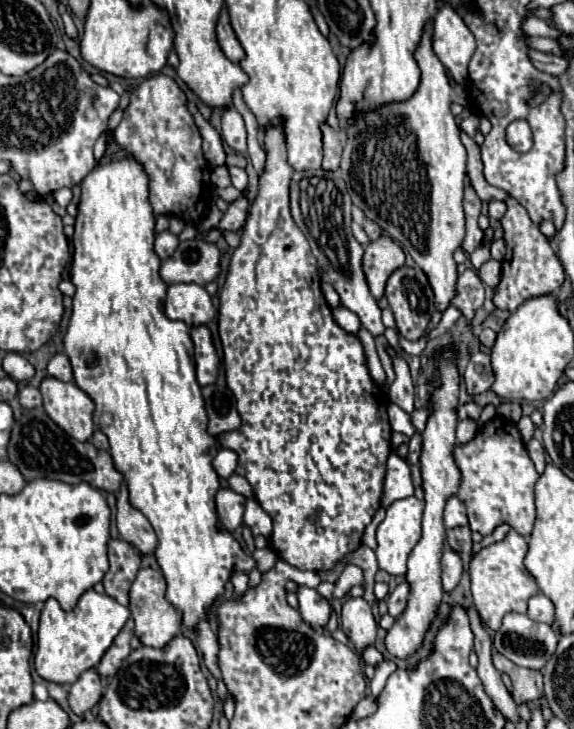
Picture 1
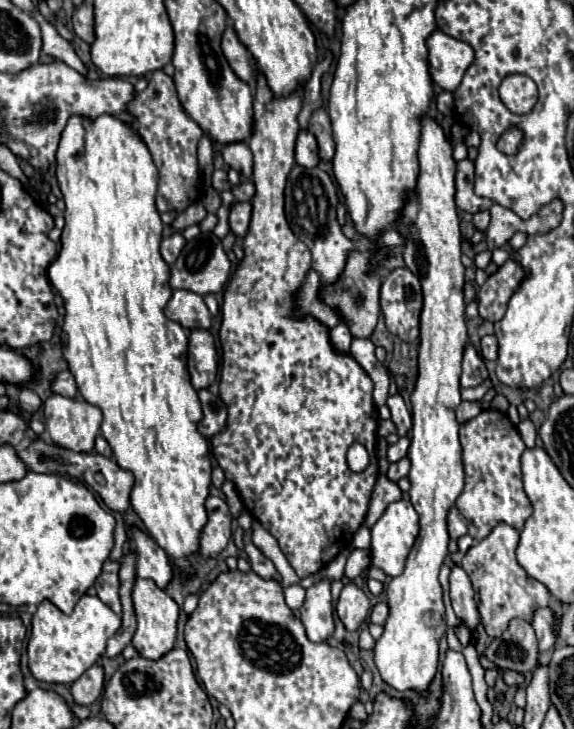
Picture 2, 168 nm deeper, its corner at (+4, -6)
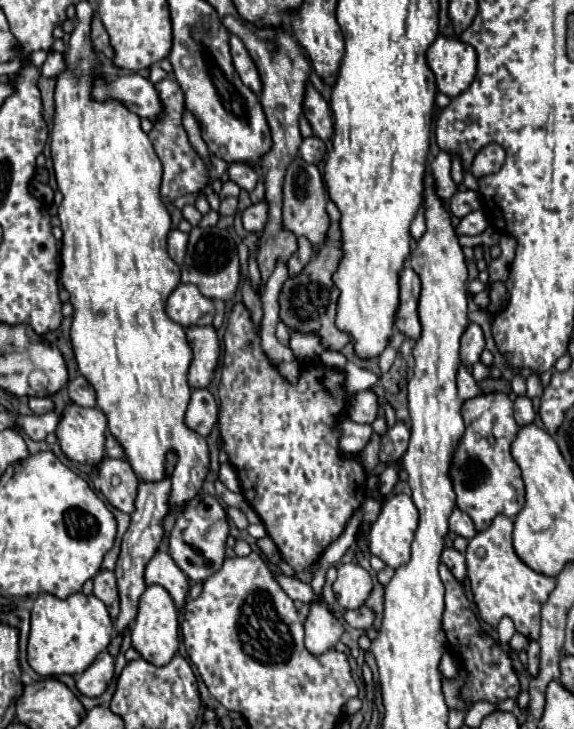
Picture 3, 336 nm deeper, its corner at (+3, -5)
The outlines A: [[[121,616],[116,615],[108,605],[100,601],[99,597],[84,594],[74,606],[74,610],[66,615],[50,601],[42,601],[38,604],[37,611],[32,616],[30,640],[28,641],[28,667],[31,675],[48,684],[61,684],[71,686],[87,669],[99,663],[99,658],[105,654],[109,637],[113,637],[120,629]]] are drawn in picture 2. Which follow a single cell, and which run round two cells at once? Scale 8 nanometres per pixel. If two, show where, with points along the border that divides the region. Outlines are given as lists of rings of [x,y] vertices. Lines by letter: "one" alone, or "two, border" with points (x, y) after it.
A: one

